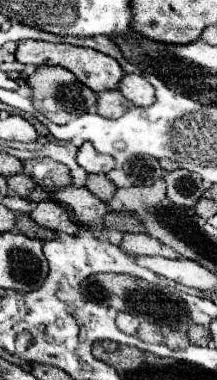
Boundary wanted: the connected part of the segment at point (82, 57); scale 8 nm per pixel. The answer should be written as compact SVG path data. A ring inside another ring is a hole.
M21 40L17 46L17 60L21 64L33 64L33 66L63 66L67 70L71 70L79 82L83 82L87 88L91 88L93 92L101 92L101 90L113 90L117 88L119 80L123 78L123 68L111 58L105 56L97 50L91 48L75 48L71 44L53 44L53 42L37 42L37 40Z

